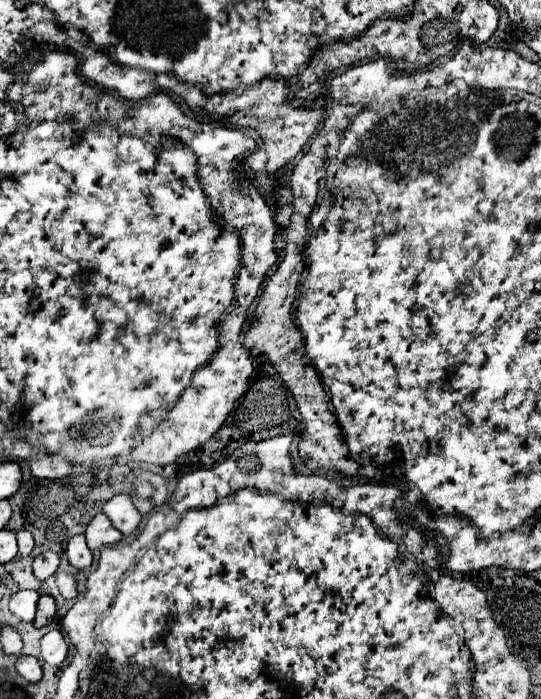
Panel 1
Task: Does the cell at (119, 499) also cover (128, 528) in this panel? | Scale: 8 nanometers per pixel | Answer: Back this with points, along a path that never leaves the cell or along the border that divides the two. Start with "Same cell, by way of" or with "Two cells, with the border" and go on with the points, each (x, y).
Same cell, by way of (130, 524)

